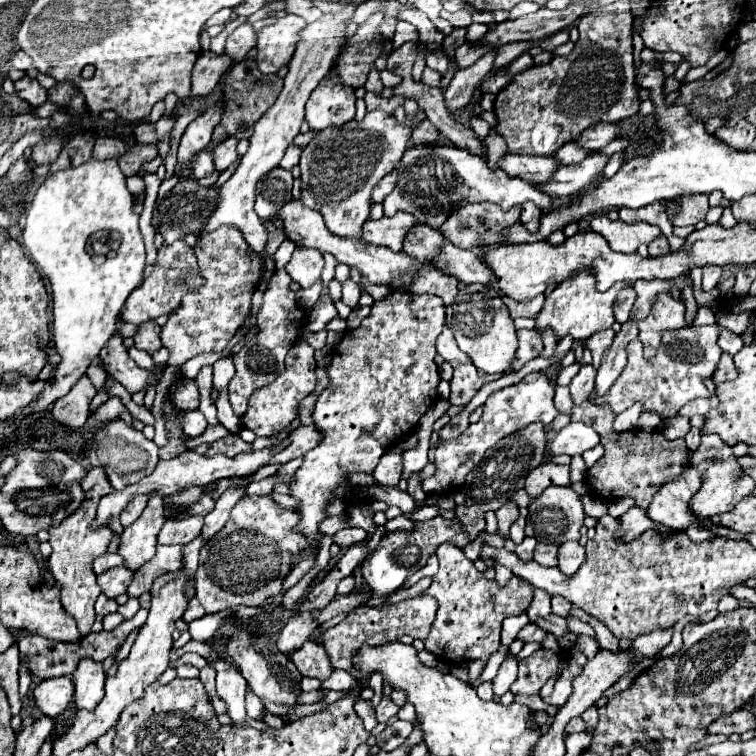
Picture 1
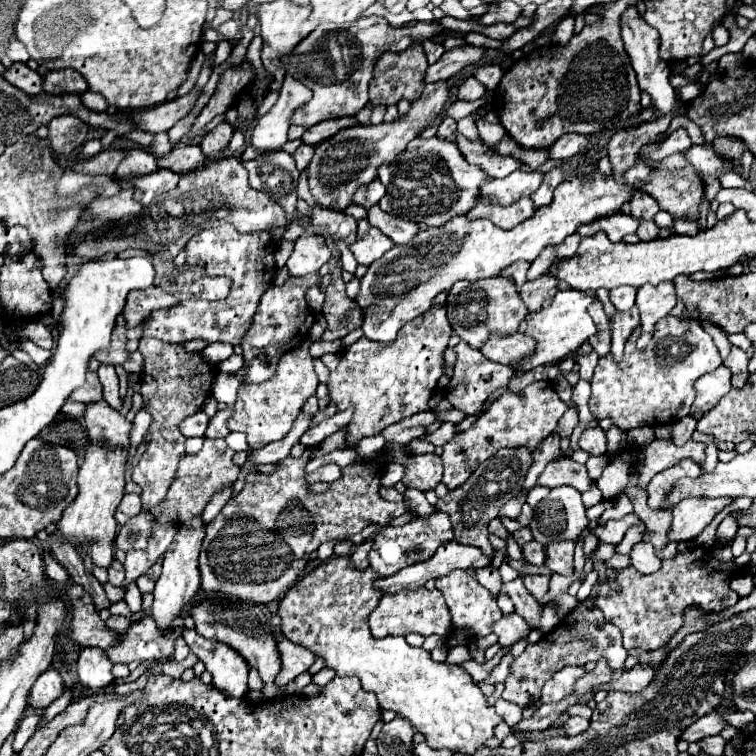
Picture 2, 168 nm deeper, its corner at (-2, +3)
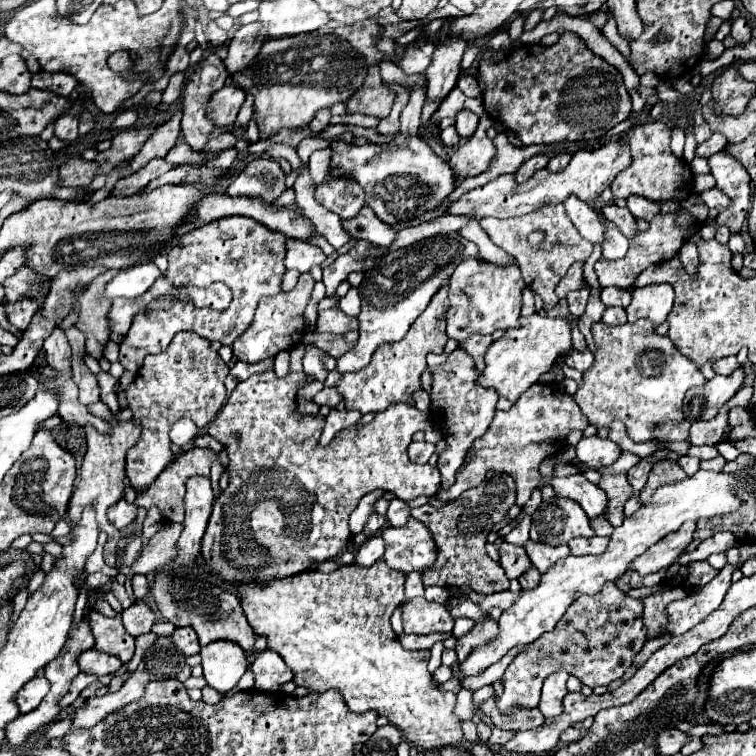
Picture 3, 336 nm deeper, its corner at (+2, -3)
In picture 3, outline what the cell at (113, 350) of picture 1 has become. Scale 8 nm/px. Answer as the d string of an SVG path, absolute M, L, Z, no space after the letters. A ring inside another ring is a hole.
M107 269L103 275L95 277L91 281L89 289L79 297L81 315L79 315L77 327L85 333L87 353L93 359L103 359L103 351L105 351L105 345L107 345L109 333L111 333L111 325L109 325L109 317L107 317L111 305L107 305L107 301L97 303L95 293L99 293L99 289L103 289L103 285L107 281L111 281L111 277L115 277L115 273L119 273L119 271Z

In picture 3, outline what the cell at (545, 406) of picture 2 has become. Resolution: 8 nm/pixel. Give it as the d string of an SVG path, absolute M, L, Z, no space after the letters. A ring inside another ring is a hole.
M535 383L535 385L531 385L531 389L527 389L527 393L523 393L519 397L519 401L511 407L511 411L495 413L493 423L489 425L485 435L479 437L475 441L475 447L467 453L465 465L459 467L455 483L449 487L441 487L435 495L435 499L453 501L463 491L477 487L485 479L487 471L495 469L495 471L503 471L503 473L509 473L515 477L517 505L523 507L527 503L527 499L531 497L531 493L535 491L535 487L539 485L541 461L549 455L555 455L559 449L563 449L567 445L565 437L571 429L583 431L587 425L589 425L587 417L583 417L579 405L575 403L575 399L571 395L567 395L559 387Z

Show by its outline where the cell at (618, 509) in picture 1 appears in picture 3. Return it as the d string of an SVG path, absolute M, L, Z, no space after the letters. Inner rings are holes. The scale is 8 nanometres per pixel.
M683 455L679 461L677 461L681 467L683 467L683 471L687 473L687 475L695 475L697 471L699 471L699 459L697 457L691 457L691 455Z

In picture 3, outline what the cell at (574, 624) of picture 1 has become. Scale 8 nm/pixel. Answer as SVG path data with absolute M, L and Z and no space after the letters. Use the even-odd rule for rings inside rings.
M495 725L491 727L491 731L493 731L493 735L491 735L491 739L489 739L489 743L493 743L493 745L505 745L513 735L515 735L515 731L505 731L505 729L497 729Z

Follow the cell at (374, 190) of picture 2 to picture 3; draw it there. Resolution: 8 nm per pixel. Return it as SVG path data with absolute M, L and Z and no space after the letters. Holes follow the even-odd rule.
M323 181L317 191L315 199L329 211L337 213L341 219L355 217L365 207L365 191L357 181Z

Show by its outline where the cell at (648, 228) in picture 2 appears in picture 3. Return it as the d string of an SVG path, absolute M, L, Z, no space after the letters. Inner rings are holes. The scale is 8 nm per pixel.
M609 203L609 205L605 205L605 207L601 209L601 213L603 213L609 221L613 221L627 239L631 239L631 237L639 231L637 219L635 219L627 209L621 209L621 207Z

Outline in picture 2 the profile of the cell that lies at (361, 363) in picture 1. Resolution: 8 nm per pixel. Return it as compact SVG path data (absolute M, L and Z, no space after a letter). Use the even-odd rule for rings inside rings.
M439 293L431 309L409 321L405 327L401 327L393 343L377 343L377 341L369 341L367 337L361 337L357 343L353 343L349 349L341 353L341 363L335 371L331 371L331 379L327 385L331 391L331 401L337 403L339 411L349 407L355 409L353 421L347 425L349 439L353 443L359 443L367 435L379 435L391 423L399 423L405 417L427 411L427 401L433 395L433 389L437 387L437 379L443 375L443 351L453 333L447 321L445 299L447 293Z

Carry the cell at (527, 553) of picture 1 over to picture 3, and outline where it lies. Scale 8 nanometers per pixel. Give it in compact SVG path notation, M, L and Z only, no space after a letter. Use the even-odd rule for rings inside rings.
M525 515L523 521L519 523L519 527L515 527L509 535L505 535L505 541L513 543L513 545L525 545L529 541L529 525L531 525L531 517Z

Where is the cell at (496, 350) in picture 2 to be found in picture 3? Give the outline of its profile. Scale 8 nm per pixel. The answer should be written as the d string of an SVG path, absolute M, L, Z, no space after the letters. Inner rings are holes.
M477 333L477 335L471 335L467 341L461 343L461 347L473 357L473 361L475 361L475 365L477 365L479 371L485 369L483 357L485 357L485 351L489 349L489 337L491 337L491 335L479 335L479 333Z

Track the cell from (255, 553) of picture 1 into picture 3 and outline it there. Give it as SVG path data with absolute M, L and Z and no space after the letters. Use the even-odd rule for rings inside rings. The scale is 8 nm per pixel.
M275 371L251 375L247 381L241 381L237 385L219 415L209 423L207 433L223 443L229 453L227 470L231 478L229 487L213 503L213 513L201 541L201 559L205 563L203 567L215 581L265 585L267 581L277 581L279 577L283 579L297 575L313 565L335 557L343 549L343 545L351 539L349 515L365 493L373 489L385 489L393 491L396 498L413 501L421 495L433 497L439 489L439 469L431 465L411 463L411 459L407 457L407 445L411 443L413 433L423 431L431 425L431 417L427 413L421 413L413 405L395 403L377 413L371 423L339 431L327 447L319 447L317 439L323 431L325 417L299 417L299 413L295 413L295 393L299 391L301 377L307 375L303 371L291 371L285 377L277 377ZM259 469L277 469L275 493L271 493L271 483L263 483L261 479L257 483L257 477L250 479ZM247 531L253 533L255 543L259 543L261 547L247 547Z

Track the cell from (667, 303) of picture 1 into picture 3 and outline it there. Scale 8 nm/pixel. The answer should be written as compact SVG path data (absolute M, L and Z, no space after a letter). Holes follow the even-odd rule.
M653 283L633 291L633 301L625 309L627 319L633 323L637 319L649 319L655 327L663 323L673 307L673 287L667 283Z

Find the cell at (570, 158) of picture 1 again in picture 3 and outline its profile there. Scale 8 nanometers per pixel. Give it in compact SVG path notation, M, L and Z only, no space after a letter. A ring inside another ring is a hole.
M477 129L477 133L467 139L463 145L457 147L457 151L451 157L451 167L455 171L455 183L459 185L463 179L481 175L485 169L489 169L491 159L495 157L495 145L485 135L483 129Z

